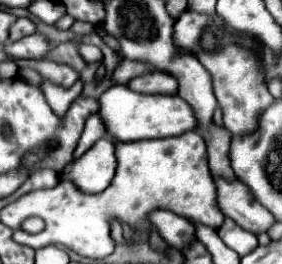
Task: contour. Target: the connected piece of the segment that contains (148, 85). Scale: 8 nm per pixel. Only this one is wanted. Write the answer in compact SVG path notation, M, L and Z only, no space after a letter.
M149 73L143 77L137 77L129 83L129 89L137 93L163 93L163 95L177 95L177 79L167 73Z

